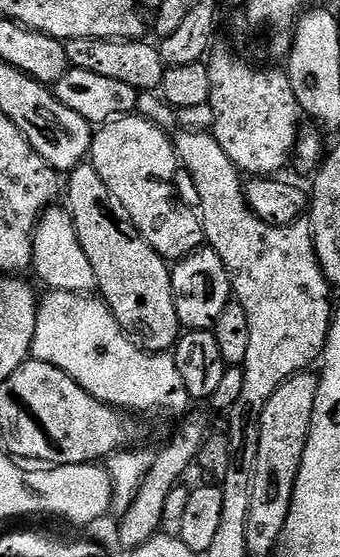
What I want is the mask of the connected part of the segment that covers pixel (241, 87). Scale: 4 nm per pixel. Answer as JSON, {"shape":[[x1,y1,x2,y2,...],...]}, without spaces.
{"shape":[[229,49,217,50,208,58,208,81,211,84,208,111,214,117,214,139,224,152,228,152,228,160,232,160,243,175,281,175,286,157,295,153,300,133,300,111,290,77,278,68,259,68]]}

